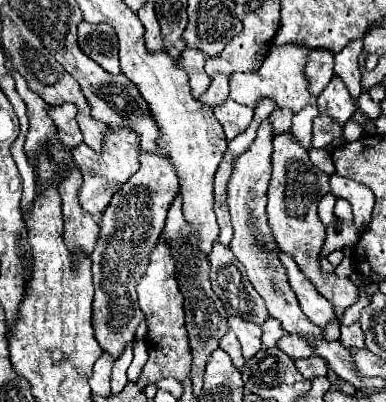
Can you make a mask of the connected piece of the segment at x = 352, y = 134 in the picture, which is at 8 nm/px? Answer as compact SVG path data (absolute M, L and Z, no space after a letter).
M347 120L345 130L343 130L343 136L345 136L347 142L355 142L355 140L359 140L359 138L363 136L363 128L361 128L361 124L357 124L355 120Z

